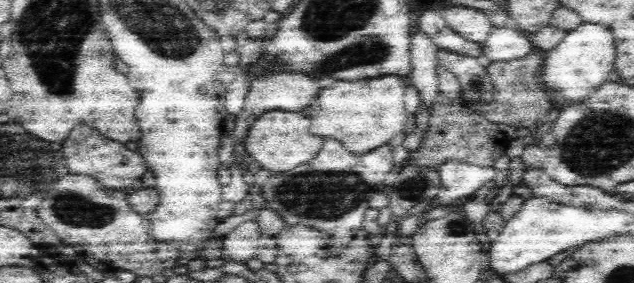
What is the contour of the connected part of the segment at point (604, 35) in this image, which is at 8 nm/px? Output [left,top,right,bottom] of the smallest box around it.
[539,23,616,107]

